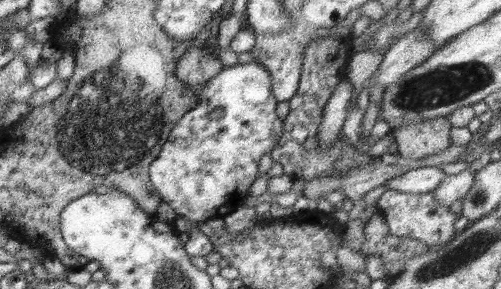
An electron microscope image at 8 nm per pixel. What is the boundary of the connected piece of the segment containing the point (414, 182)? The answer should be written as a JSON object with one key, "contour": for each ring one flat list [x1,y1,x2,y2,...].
{"contour":[[422,167,395,176,385,182,388,189,408,194,420,194,431,192,440,184,440,181,448,174,438,167]]}

